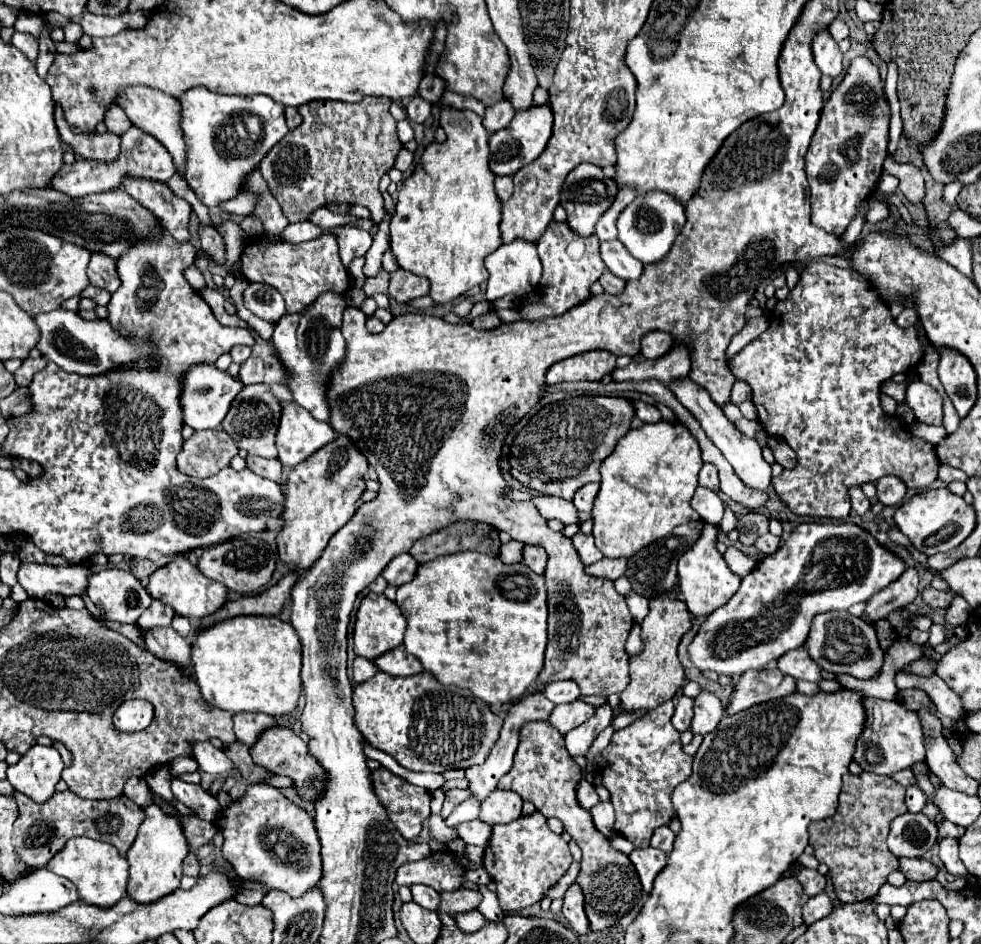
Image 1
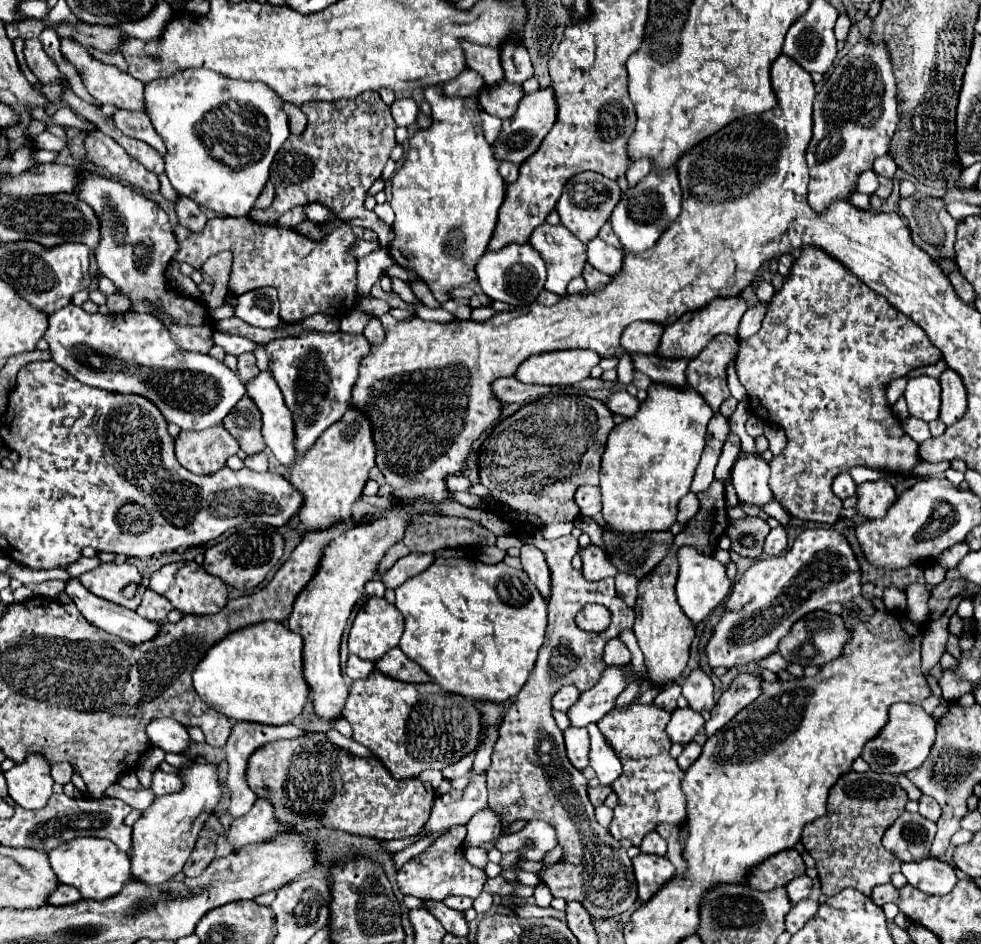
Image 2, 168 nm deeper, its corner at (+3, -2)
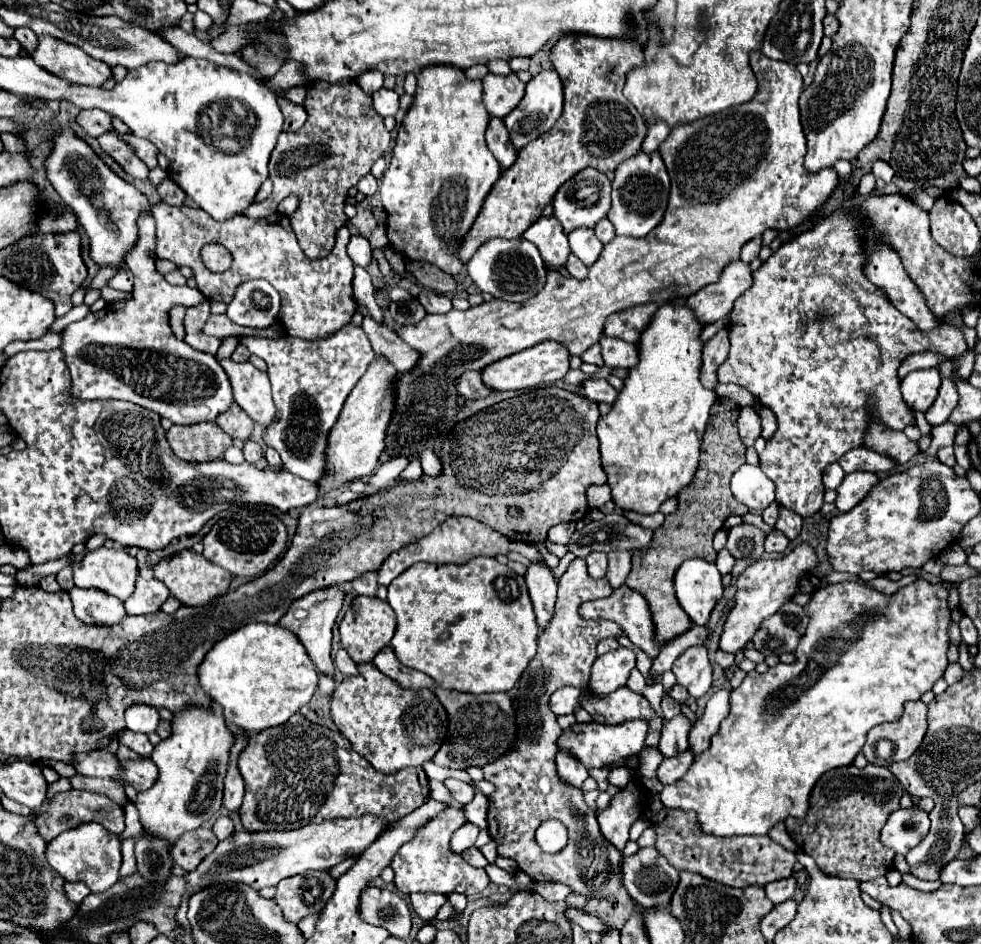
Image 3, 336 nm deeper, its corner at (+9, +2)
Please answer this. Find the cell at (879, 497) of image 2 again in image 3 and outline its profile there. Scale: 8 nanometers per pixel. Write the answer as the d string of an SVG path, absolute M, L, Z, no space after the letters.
M851 472L851 474L847 474L835 490L837 492L837 498L835 498L837 510L847 512L853 506L857 506L877 482L879 482L879 476L873 472Z

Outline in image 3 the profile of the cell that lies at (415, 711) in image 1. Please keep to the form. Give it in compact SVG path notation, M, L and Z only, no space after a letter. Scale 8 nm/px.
M371 662L357 664L359 674L345 678L331 696L331 720L369 764L383 774L431 760L447 738L447 714L433 690L403 690Z

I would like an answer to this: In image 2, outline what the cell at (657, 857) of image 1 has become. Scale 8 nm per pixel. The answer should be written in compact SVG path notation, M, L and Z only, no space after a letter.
M637 854L633 858L633 870L639 886L639 900L647 902L669 878L675 876L673 864L665 856Z

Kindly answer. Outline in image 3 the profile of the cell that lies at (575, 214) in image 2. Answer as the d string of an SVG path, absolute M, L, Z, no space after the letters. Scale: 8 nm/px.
M585 168L557 190L553 198L553 208L555 208L555 218L561 222L567 234L575 228L595 228L595 224L601 218L605 218L611 208L611 182L603 172L595 168Z

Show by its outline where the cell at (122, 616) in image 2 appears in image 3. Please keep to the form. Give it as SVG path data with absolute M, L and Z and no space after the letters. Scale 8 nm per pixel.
M73 588L69 592L73 600L75 614L85 624L97 624L97 626L113 626L125 616L123 602L109 596L107 592L97 592L93 588L81 590Z

